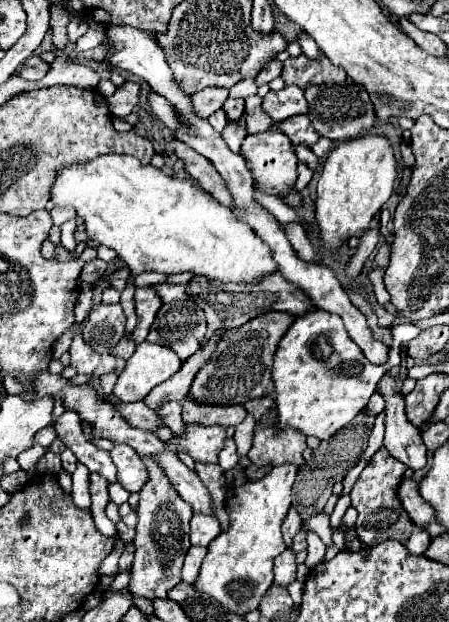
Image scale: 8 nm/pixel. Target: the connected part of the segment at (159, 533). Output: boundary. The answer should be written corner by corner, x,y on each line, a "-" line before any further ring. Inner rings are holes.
143,460
149,470
149,482
143,486
141,500
137,506
137,534
135,534
135,560
131,568
131,594
143,596
147,600
167,598
167,592
175,588
181,582
181,568
183,558
189,544
189,520
193,516
193,510
187,502
179,500
175,496
175,490
167,480
163,480
163,472
159,472
159,466
155,460

